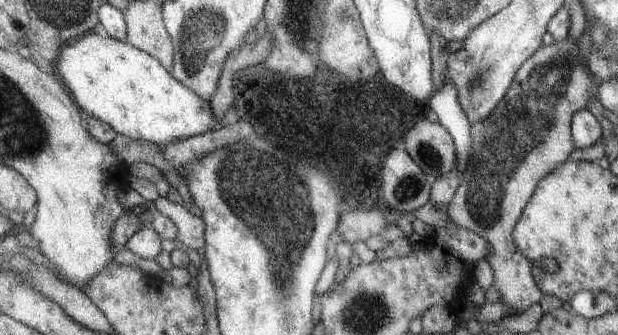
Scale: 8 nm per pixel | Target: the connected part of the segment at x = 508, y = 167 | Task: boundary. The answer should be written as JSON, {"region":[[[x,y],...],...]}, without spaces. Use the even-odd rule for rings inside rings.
{"region":[[[566,37],[561,40],[545,40],[542,45],[536,51],[528,57],[514,75],[510,83],[510,87],[507,89],[506,95],[502,100],[496,104],[496,107],[491,111],[491,115],[486,116],[482,121],[478,123],[471,124],[470,137],[472,141],[470,142],[470,157],[469,163],[466,169],[460,174],[459,186],[456,188],[454,195],[450,198],[447,203],[447,216],[456,225],[462,226],[464,229],[470,230],[474,234],[478,234],[483,237],[488,245],[491,246],[491,255],[485,260],[489,263],[493,271],[493,283],[495,289],[500,295],[500,302],[506,310],[505,315],[519,314],[525,310],[532,303],[538,303],[540,297],[542,296],[541,291],[535,284],[534,277],[531,273],[532,263],[527,260],[516,249],[515,241],[512,239],[511,231],[515,228],[515,223],[519,220],[520,215],[522,215],[523,208],[526,207],[527,201],[530,199],[532,192],[538,187],[538,183],[543,179],[547,173],[550,173],[557,165],[564,163],[570,155],[570,152],[575,149],[574,138],[571,136],[571,117],[576,111],[584,110],[586,103],[590,101],[590,98],[596,96],[596,86],[592,82],[592,79],[588,77],[589,70],[584,62],[578,57],[578,44],[577,40],[571,40]]]}

